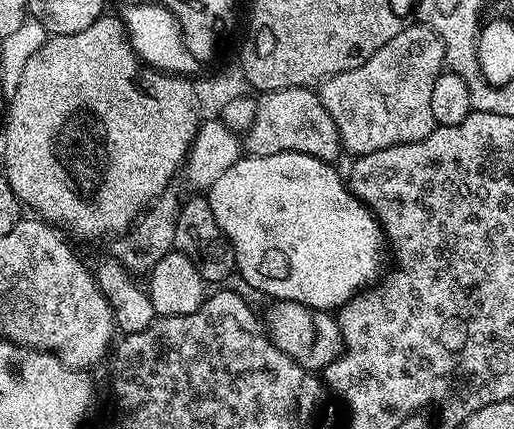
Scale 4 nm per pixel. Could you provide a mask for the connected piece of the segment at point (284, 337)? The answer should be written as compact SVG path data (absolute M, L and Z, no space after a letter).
M274 299L271 307L264 311L264 326L270 340L296 365L311 373L325 372L326 366L342 354L342 334L338 328L338 320L331 312L315 311L314 308L288 301L287 299Z

